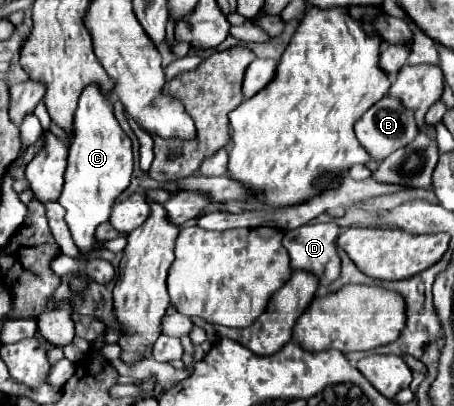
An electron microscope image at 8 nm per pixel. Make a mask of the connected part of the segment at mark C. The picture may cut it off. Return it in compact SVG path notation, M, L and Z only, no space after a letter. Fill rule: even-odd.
M91 84L79 98L79 108L75 112L75 136L69 146L65 170L65 184L57 200L65 208L65 222L81 254L91 254L95 250L95 230L99 224L109 220L115 200L129 186L131 172L131 140L115 120L113 104L109 102L109 98L105 98L99 88Z

